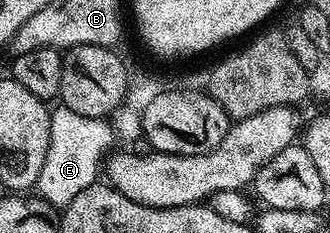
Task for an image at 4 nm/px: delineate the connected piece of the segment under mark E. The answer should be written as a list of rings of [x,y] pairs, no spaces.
[[[64,105],[57,107],[50,112],[49,151],[35,189],[49,204],[62,209],[87,187],[96,184],[97,173],[105,159],[103,155],[117,136],[114,126],[104,118],[78,115]]]

